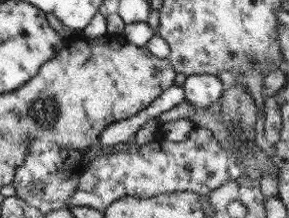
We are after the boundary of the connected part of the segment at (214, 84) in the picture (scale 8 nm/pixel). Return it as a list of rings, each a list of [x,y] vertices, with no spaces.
[[[192,74],[186,77],[183,84],[185,100],[192,106],[204,108],[217,103],[223,95],[224,86],[218,75]]]

